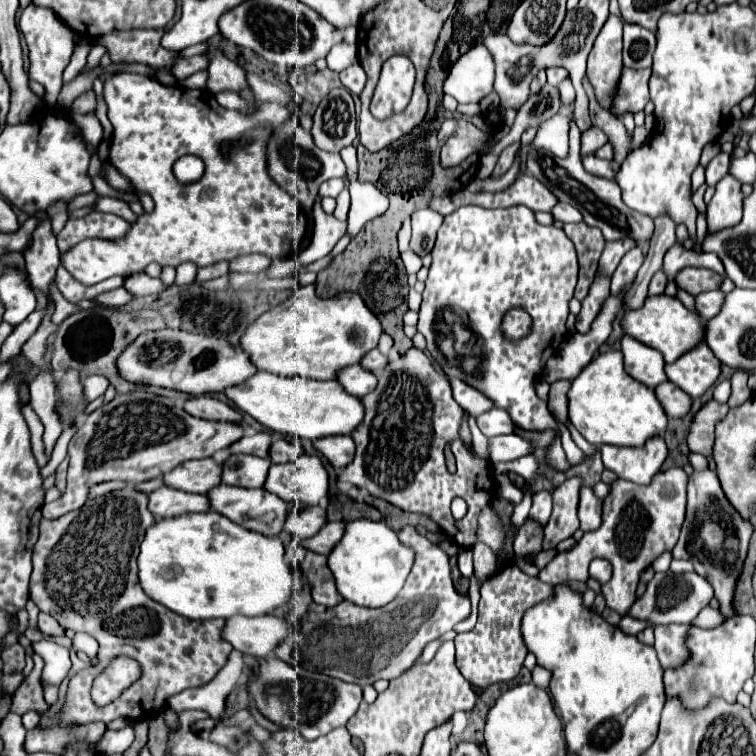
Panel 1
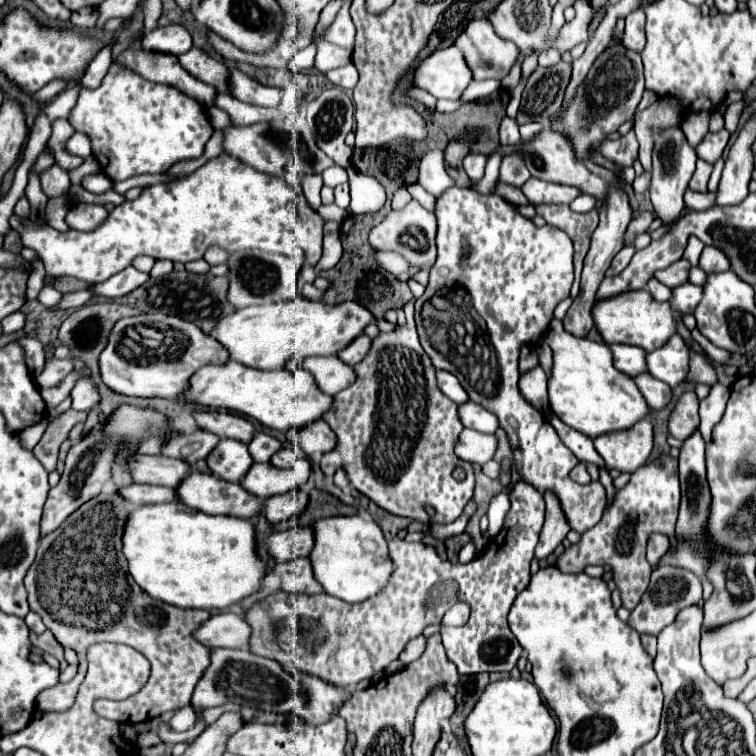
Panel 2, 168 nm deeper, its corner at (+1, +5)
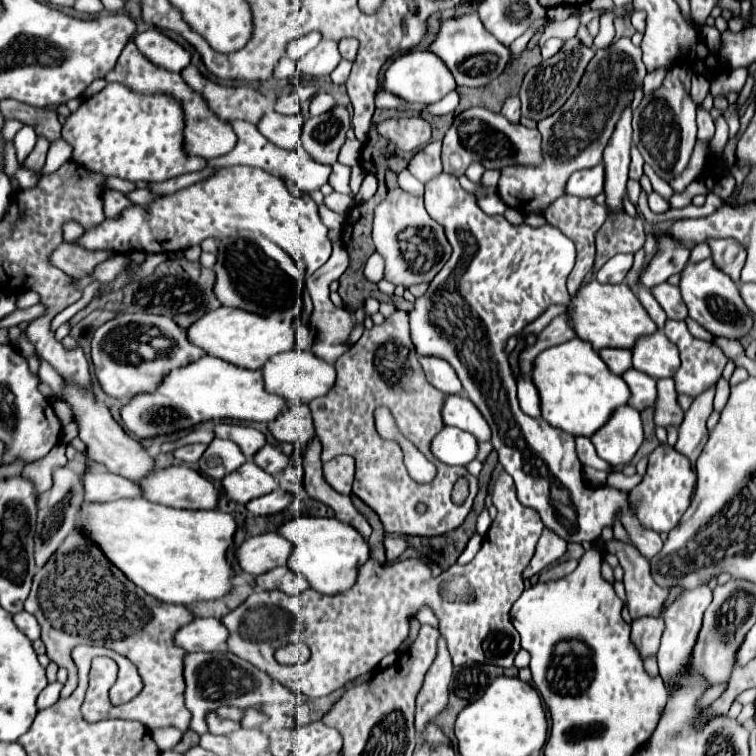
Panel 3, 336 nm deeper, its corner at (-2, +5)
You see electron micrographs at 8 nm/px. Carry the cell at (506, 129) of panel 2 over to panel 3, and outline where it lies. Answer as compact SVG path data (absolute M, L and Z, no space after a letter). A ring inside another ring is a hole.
M508 97L502 105L502 111L500 111L508 121L512 123L518 123L520 121L520 99L518 97Z

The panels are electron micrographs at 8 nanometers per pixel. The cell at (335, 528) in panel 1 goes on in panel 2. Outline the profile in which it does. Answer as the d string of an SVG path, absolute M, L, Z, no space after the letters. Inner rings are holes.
M311 527L277 531L267 539L267 551L275 561L291 561L297 557L307 557L313 545L315 535Z

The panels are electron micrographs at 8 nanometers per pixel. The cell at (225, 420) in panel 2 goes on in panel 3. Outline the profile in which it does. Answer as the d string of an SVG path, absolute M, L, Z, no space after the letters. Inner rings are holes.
M216 423L214 425L214 433L216 437L224 437L234 441L242 453L246 455L246 459L250 461L266 443L264 435L258 429L246 427L246 425L234 425L234 423Z

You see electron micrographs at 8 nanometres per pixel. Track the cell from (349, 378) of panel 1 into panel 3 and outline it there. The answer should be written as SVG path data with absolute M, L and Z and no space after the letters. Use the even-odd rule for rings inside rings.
M298 349L284 351L284 353L278 353L278 355L270 357L262 365L260 371L262 371L262 381L264 381L266 391L270 391L270 393L294 403L294 405L310 403L312 399L316 399L320 395L326 395L328 389L334 385L334 379L336 379L336 371L330 363L318 359L310 351L298 351Z

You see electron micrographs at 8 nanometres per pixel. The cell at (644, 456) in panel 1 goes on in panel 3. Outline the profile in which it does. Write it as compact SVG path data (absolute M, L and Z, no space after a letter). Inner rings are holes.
M628 405L618 407L618 411L610 415L610 423L604 423L590 441L598 455L610 465L630 463L644 441L640 413Z

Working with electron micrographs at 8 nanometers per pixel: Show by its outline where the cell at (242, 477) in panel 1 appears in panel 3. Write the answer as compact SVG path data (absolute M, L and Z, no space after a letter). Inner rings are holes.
M216 437L200 459L200 471L210 479L222 479L242 463L246 463L246 457L242 457L240 447L228 439Z

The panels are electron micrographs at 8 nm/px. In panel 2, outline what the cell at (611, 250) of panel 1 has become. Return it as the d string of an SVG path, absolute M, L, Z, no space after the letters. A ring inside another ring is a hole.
M641 211L641 213L639 213L639 215L629 223L629 227L627 227L627 231L625 231L625 237L623 237L625 245L633 245L635 237L641 235L641 233L645 233L645 231L649 229L651 221L653 221L653 213Z

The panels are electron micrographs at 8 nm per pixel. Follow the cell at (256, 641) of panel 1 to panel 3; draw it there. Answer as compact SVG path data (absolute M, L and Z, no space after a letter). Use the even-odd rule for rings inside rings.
M192 619L188 625L180 627L174 635L174 645L182 647L188 653L196 651L222 651L226 647L228 631L214 619Z

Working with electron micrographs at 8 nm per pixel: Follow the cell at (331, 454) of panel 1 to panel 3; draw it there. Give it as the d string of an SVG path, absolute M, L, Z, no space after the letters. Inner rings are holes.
M290 405L288 411L282 411L274 423L268 425L268 431L276 441L288 441L298 449L306 447L306 443L314 437L314 423L308 405Z

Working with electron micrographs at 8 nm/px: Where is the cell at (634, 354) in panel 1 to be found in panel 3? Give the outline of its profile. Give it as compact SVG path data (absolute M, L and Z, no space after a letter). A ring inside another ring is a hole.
M602 349L598 351L602 361L610 367L614 375L622 375L626 369L632 367L632 351L630 349Z

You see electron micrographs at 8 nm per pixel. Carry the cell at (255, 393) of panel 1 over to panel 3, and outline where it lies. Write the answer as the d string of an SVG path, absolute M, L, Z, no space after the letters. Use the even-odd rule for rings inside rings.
M210 355L196 359L186 367L170 371L170 375L166 375L166 379L162 379L162 383L158 385L160 387L156 387L152 393L134 395L134 399L130 399L120 409L122 425L140 441L184 431L202 421L236 419L270 423L288 407L286 401L264 389L260 371L234 367Z

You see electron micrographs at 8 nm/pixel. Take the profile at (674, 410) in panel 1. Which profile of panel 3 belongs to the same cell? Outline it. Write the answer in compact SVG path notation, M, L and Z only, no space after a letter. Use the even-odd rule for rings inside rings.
M630 369L626 373L622 373L622 379L626 381L626 385L630 387L630 407L642 411L646 407L654 405L656 399L656 381L652 377L648 377L646 373L640 373L636 369Z

